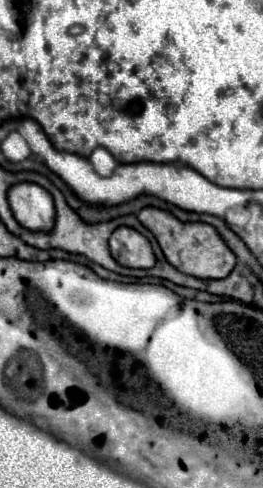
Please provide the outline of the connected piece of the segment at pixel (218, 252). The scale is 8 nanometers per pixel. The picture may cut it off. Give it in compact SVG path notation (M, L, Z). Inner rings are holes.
M144 207L138 213L138 219L146 229L154 233L168 263L186 275L192 275L198 279L222 279L236 265L236 255L228 249L220 233L208 223L182 223L172 213L156 207Z

